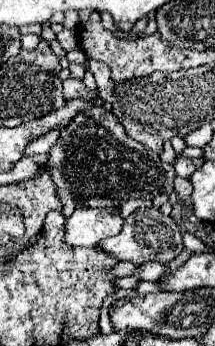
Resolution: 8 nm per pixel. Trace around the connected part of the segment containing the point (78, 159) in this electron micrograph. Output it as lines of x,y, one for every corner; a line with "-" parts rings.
94,107
94,109
82,111
72,119
72,123
60,133
60,139
52,147
48,167
52,171
52,179
58,187
58,195
62,199
66,217
70,217
74,213
78,197
82,201
84,197
92,197
92,195
108,195
116,201
128,201
128,199
138,199
138,197
154,199
160,193
170,195
174,191
174,177
176,177
172,165
162,163
154,151
142,147
138,141
128,137
124,127
120,125
120,121
104,107

